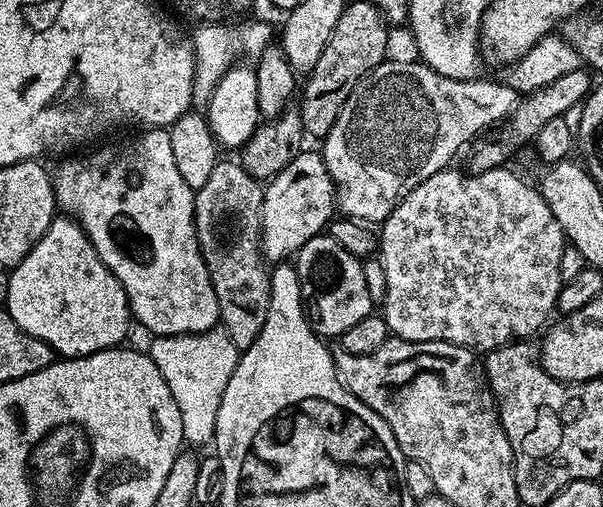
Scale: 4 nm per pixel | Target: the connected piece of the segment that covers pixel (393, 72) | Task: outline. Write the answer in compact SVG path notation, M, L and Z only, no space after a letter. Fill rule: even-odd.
M423 61L415 62L379 63L350 93L342 113L338 113L338 121L334 121L334 129L322 140L324 164L336 184L336 205L341 216L368 225L383 224L403 196L426 177L445 170L464 146L467 148L481 133L503 124L518 109L522 95L508 82L486 77L455 80L442 76Z

